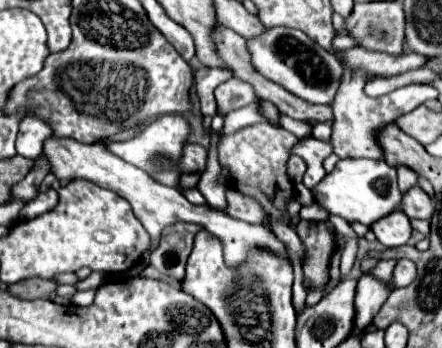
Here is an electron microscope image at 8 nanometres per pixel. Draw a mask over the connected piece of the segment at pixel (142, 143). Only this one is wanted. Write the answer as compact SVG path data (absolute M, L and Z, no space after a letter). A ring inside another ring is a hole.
M165 115L152 122L140 136L132 138L132 140L126 140L126 142L112 142L108 144L108 148L112 148L112 154L116 154L118 158L122 158L124 162L128 164L134 164L134 166L140 166L144 168L144 172L148 172L150 176L154 176L158 182L162 182L164 186L176 186L178 182L178 172L176 170L158 170L154 164L152 164L152 158L154 156L168 156L170 160L178 160L180 154L182 154L182 148L186 144L186 136L190 132L190 126L188 126L188 120L182 115Z

